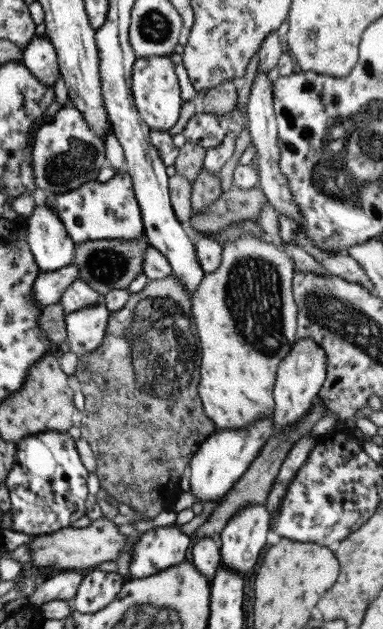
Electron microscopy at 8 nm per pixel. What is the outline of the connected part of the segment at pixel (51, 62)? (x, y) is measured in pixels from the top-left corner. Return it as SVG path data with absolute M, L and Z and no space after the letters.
M46 34L35 35L30 41L22 62L35 78L53 87L60 74L55 48Z

